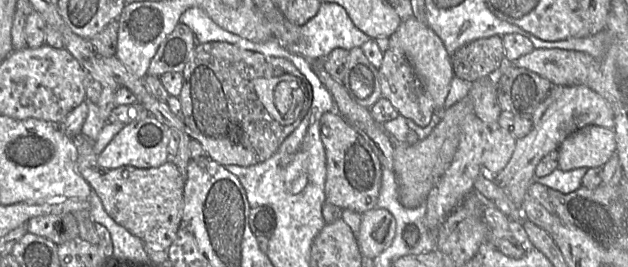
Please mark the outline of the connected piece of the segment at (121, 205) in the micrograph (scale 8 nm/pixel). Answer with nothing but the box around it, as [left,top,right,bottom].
[77,144,184,248]

